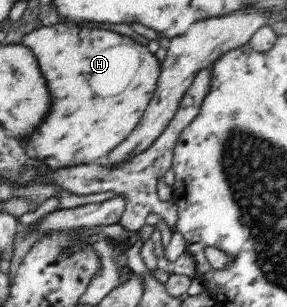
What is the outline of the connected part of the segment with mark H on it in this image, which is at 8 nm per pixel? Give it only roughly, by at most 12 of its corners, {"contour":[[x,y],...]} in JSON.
{"contour":[[39,26],[51,99],[21,144],[57,171],[130,137],[161,56],[111,30]]}

